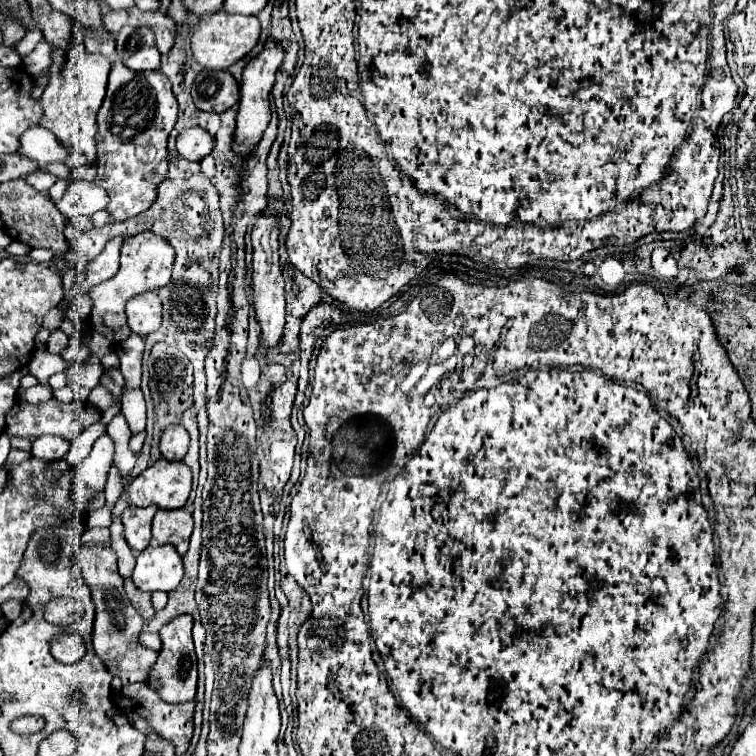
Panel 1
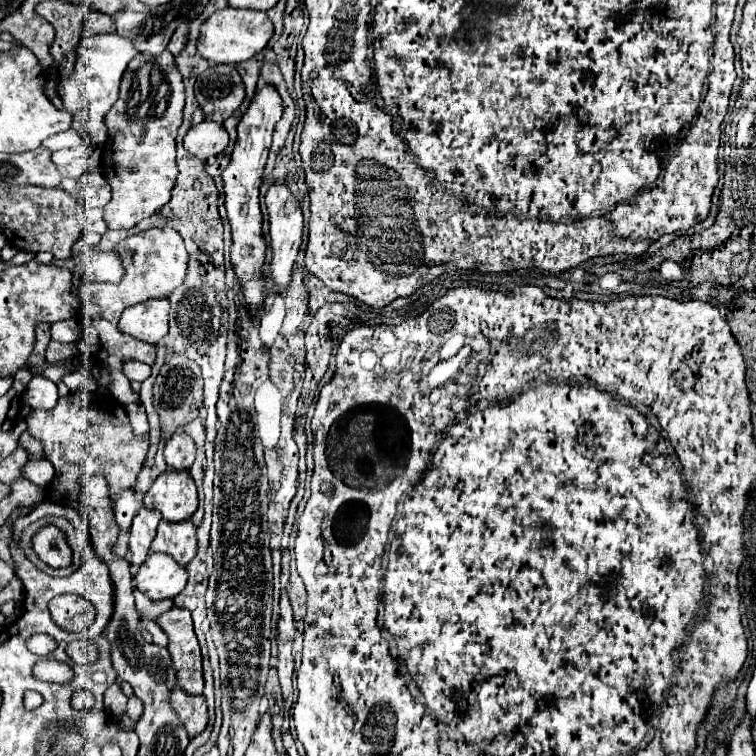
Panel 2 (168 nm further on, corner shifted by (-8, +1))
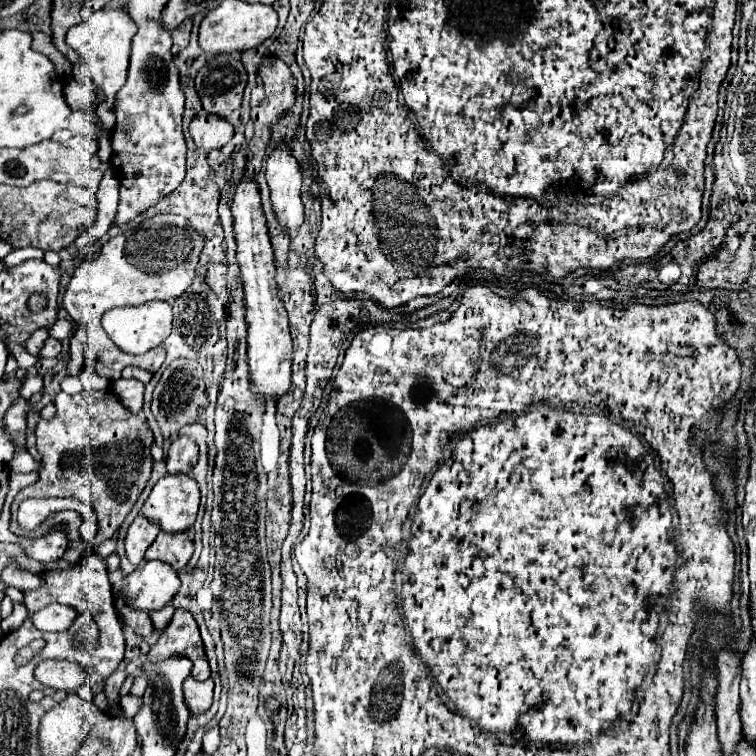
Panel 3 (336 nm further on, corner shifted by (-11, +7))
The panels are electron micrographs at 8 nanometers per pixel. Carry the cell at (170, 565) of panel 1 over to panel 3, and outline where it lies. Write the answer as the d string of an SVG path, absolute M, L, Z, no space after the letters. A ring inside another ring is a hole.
M145 560L129 574L121 594L131 608L149 612L171 602L179 590L179 584L179 574L171 568L171 564L163 564L161 560Z

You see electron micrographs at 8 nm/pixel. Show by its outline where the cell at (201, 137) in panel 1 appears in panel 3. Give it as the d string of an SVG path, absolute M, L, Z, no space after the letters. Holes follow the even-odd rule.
M201 110L191 120L189 134L199 148L221 148L233 138L233 126L225 118Z

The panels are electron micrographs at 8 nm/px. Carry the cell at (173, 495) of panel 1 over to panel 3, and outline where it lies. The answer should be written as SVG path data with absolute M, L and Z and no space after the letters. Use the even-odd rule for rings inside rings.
M167 474L163 476L151 490L149 498L143 504L143 516L147 516L151 522L159 524L165 532L185 532L193 526L195 516L199 510L199 486L197 480L189 474Z

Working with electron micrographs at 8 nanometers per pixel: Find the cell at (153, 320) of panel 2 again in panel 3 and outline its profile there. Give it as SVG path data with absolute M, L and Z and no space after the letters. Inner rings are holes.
M163 300L145 302L135 308L115 308L103 316L103 328L107 336L123 348L127 354L143 354L155 346L159 346L171 332L171 304Z

